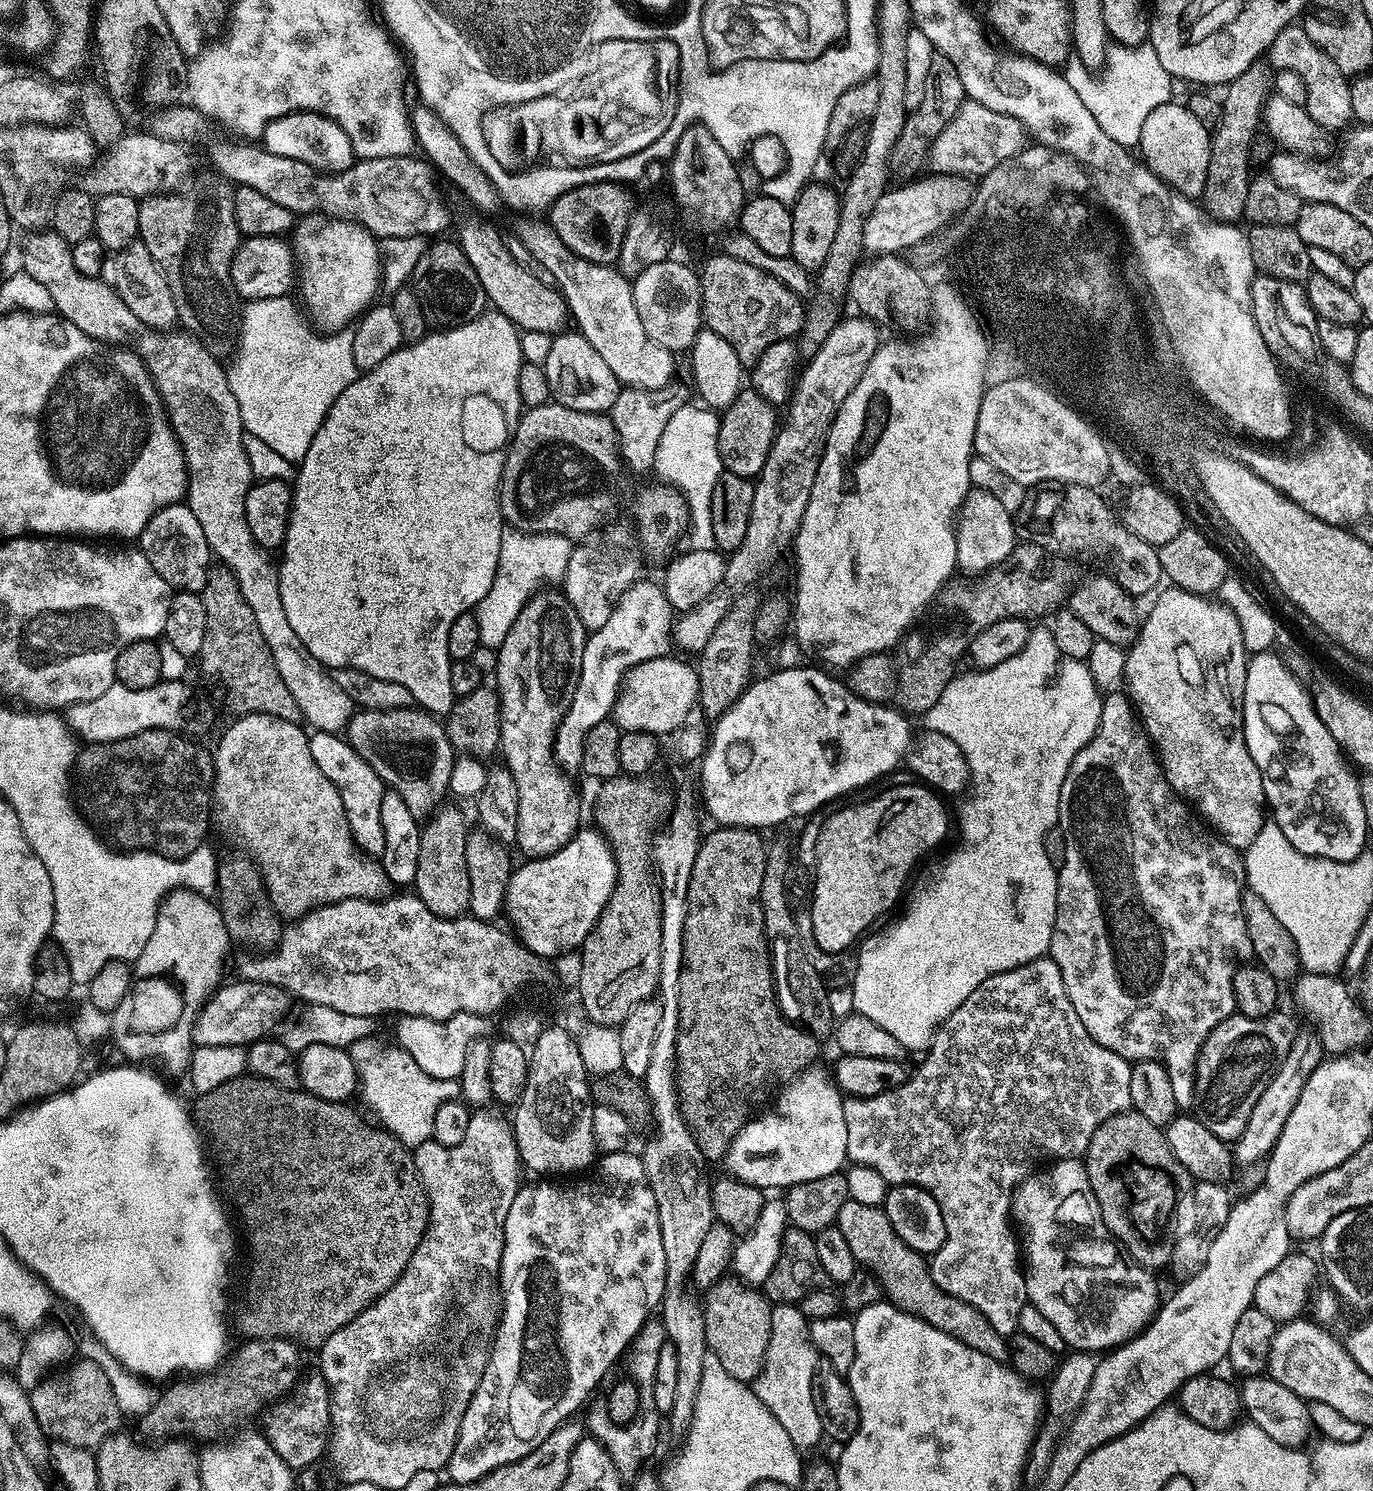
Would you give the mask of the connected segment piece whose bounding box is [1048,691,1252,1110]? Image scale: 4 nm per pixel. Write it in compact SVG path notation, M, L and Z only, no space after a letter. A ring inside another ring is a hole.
M1123 691L1109 692L1103 697L1102 718L1098 730L1082 750L1070 762L1070 770L1062 782L1060 791L1059 829L1064 834L1066 858L1058 866L1060 885L1056 903L1056 929L1048 947L1050 959L1056 963L1074 1006L1074 1014L1082 1018L1082 1026L1106 1050L1114 1050L1122 1059L1129 1062L1137 1060L1157 1060L1170 1078L1174 1089L1174 1102L1177 1109L1188 1110L1196 1103L1196 1063L1210 1030L1218 1026L1228 1016L1236 1012L1236 999L1232 993L1232 979L1238 962L1252 956L1250 934L1246 930L1246 920L1242 914L1242 856L1239 851L1225 843L1220 836L1213 834L1170 787L1153 749L1152 742L1137 717L1132 701Z

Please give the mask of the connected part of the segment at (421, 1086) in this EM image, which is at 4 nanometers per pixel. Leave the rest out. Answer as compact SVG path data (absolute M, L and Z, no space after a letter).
M361 1042L350 1049L356 1064L359 1091L362 1096L364 1092L365 1102L376 1111L375 1119L409 1150L414 1150L422 1142L433 1139L434 1114L445 1101L460 1096L461 1085L454 1080L439 1080L426 1074L426 1070L398 1046L372 1049L370 1045Z

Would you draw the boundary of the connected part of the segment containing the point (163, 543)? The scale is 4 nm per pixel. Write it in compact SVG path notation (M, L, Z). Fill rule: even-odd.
M187 503L167 504L153 512L140 532L138 547L150 566L154 566L154 570L158 570L174 590L199 593L210 579L208 560L211 561L213 555L208 548L206 534L202 534L202 526L198 526L198 518L194 518Z

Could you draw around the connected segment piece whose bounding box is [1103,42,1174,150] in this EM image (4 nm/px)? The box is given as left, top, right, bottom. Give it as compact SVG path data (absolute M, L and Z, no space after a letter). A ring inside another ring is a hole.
M1148 42L1133 49L1121 46L1113 47L1109 51L1103 76L1105 82L1108 83L1109 90L1117 96L1117 114L1124 116L1121 118L1120 124L1109 123L1107 125L1110 138L1114 138L1114 142L1118 142L1124 148L1135 149L1139 142L1143 120L1149 117L1152 110L1173 99L1174 81L1166 70L1162 70L1162 62L1158 62L1158 54Z

